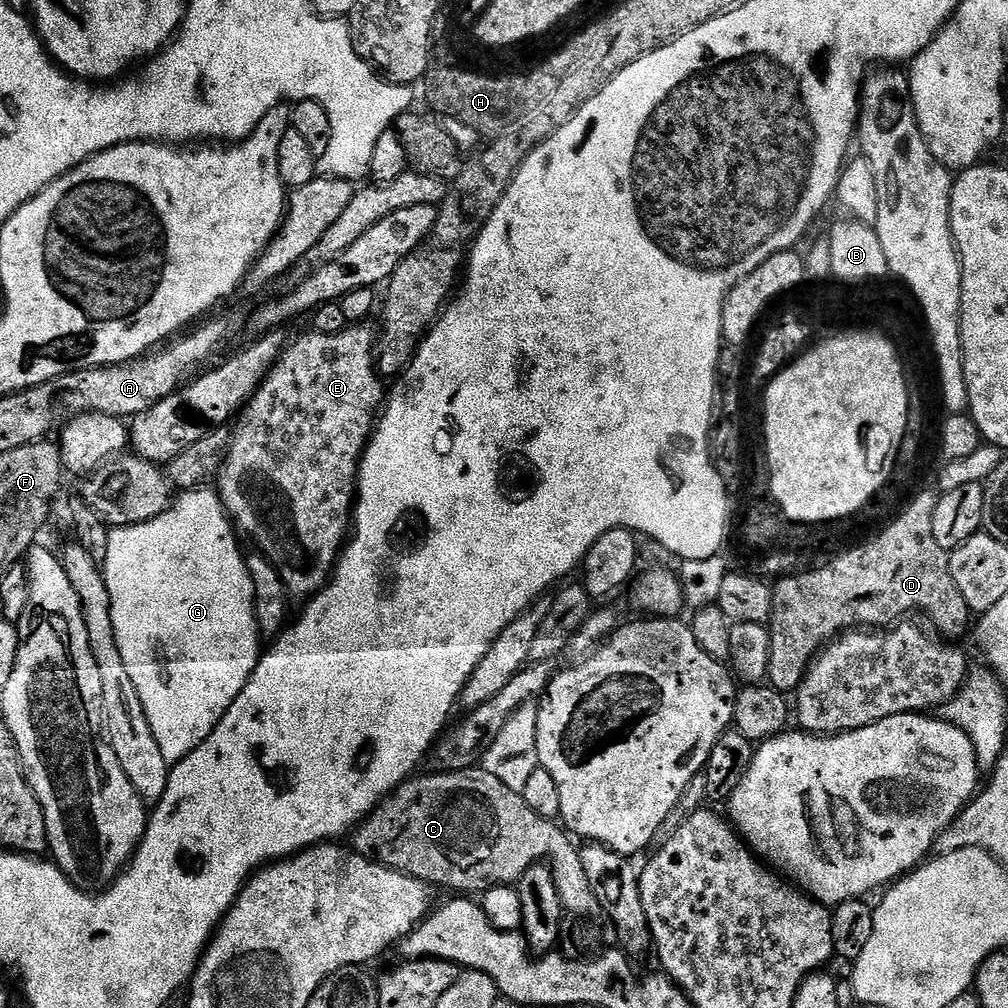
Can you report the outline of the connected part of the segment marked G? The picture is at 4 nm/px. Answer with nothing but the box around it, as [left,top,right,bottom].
[102,487,262,765]

